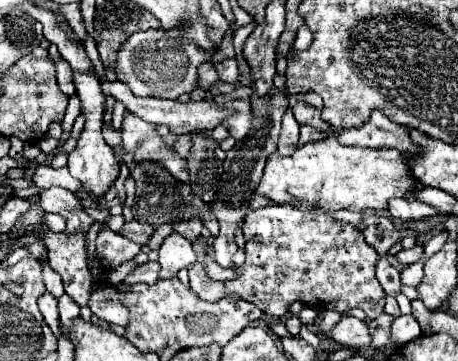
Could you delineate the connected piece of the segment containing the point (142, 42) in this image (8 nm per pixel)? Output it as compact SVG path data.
M146 30L132 34L118 58L116 58L116 74L118 80L128 84L136 96L154 96L154 98L178 98L184 92L192 92L196 88L196 68L208 60L208 52L198 48L196 44L184 40L182 32L176 30Z

